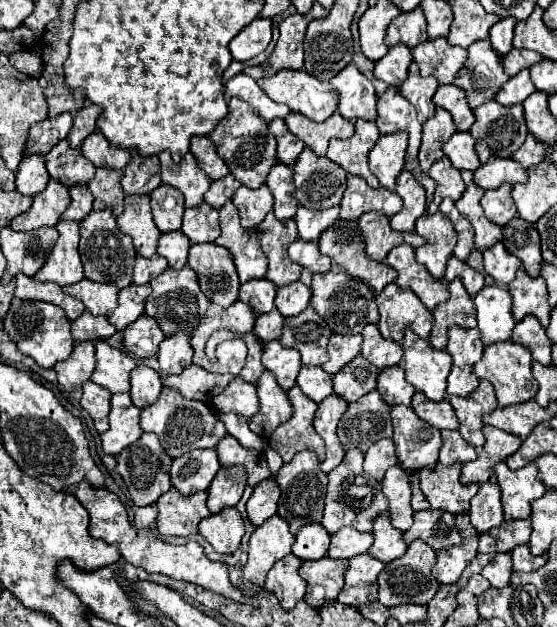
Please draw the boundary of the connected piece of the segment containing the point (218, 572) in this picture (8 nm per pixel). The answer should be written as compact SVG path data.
M74 485L72 495L86 507L86 511L90 513L90 535L94 539L102 539L106 543L116 543L120 547L120 553L124 557L124 561L128 561L134 567L142 567L148 573L162 573L168 575L172 579L182 579L194 585L200 585L204 589L210 589L214 593L220 593L232 601L238 603L250 603L250 605L258 605L256 597L248 597L242 595L236 587L232 587L230 579L228 579L228 567L224 563L218 561L210 561L204 553L204 549L190 541L186 545L168 545L164 541L160 541L156 537L156 533L152 529L136 529L130 525L128 513L124 503L118 499L116 493L110 493L106 489L94 489L90 485Z

